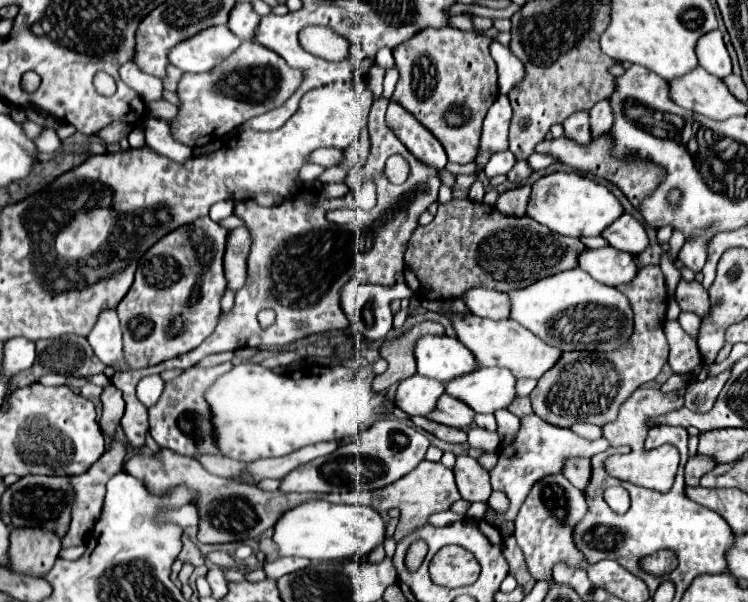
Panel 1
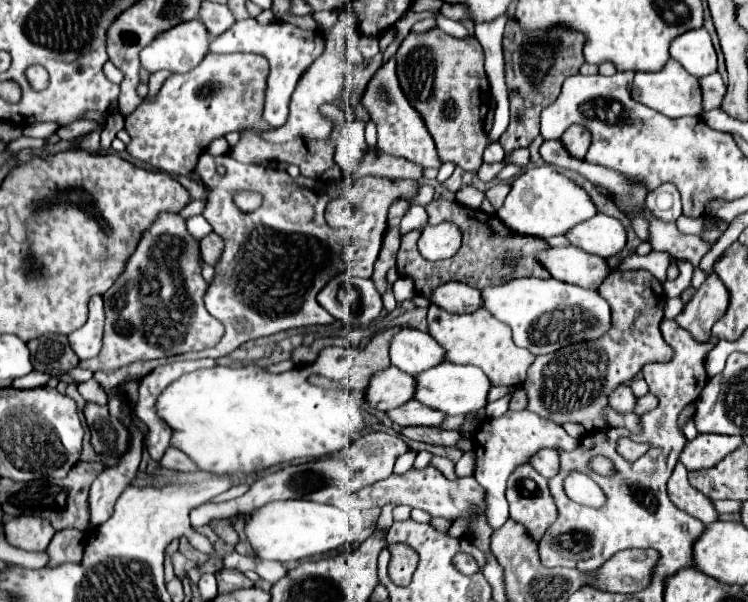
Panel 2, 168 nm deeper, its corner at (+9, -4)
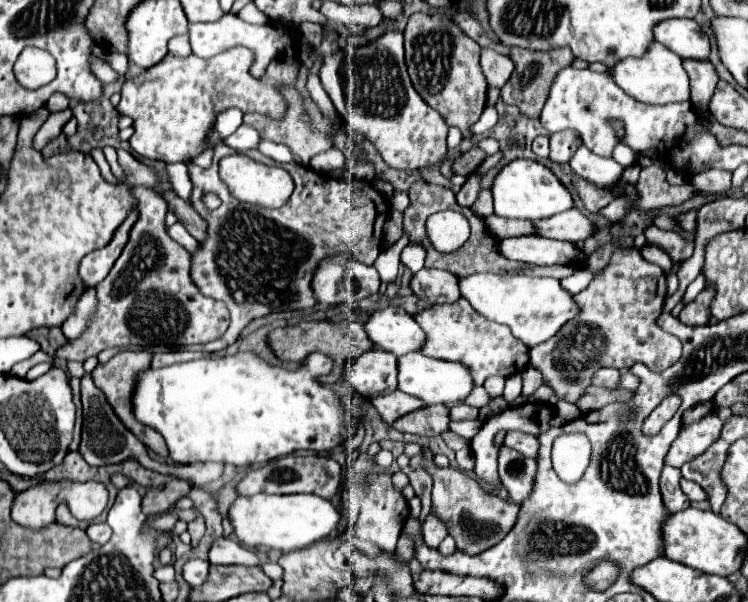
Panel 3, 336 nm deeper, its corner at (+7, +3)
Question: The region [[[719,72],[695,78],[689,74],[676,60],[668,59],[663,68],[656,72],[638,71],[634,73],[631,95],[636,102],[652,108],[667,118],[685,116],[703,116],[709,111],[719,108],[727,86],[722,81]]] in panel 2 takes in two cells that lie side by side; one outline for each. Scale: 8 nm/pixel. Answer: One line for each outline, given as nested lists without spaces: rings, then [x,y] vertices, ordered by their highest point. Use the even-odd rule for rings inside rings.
[[[668,59],[666,64],[663,64],[663,68],[656,72],[635,72],[631,95],[639,104],[652,108],[667,118],[701,117],[702,94],[699,91],[698,79],[689,74],[679,62]]]
[[[715,71],[698,79],[699,91],[702,94],[702,116],[709,111],[714,111],[715,108],[719,108],[723,96],[726,94],[727,86],[718,73]]]

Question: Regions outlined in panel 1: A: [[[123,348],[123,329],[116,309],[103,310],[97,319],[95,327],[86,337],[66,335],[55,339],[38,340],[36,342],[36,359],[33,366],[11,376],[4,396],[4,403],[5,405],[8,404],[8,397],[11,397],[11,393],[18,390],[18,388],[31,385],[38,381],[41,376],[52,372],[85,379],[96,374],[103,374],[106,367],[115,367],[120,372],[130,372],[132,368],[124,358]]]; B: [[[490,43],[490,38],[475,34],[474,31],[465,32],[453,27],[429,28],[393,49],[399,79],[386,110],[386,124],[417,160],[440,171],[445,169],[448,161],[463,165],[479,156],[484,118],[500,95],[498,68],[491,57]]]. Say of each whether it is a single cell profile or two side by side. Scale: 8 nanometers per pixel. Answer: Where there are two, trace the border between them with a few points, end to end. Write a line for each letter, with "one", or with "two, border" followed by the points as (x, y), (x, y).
A: two, border (86, 336), (92, 352), (105, 367)
B: two, border (392, 101), (404, 107), (440, 142), (448, 160)

